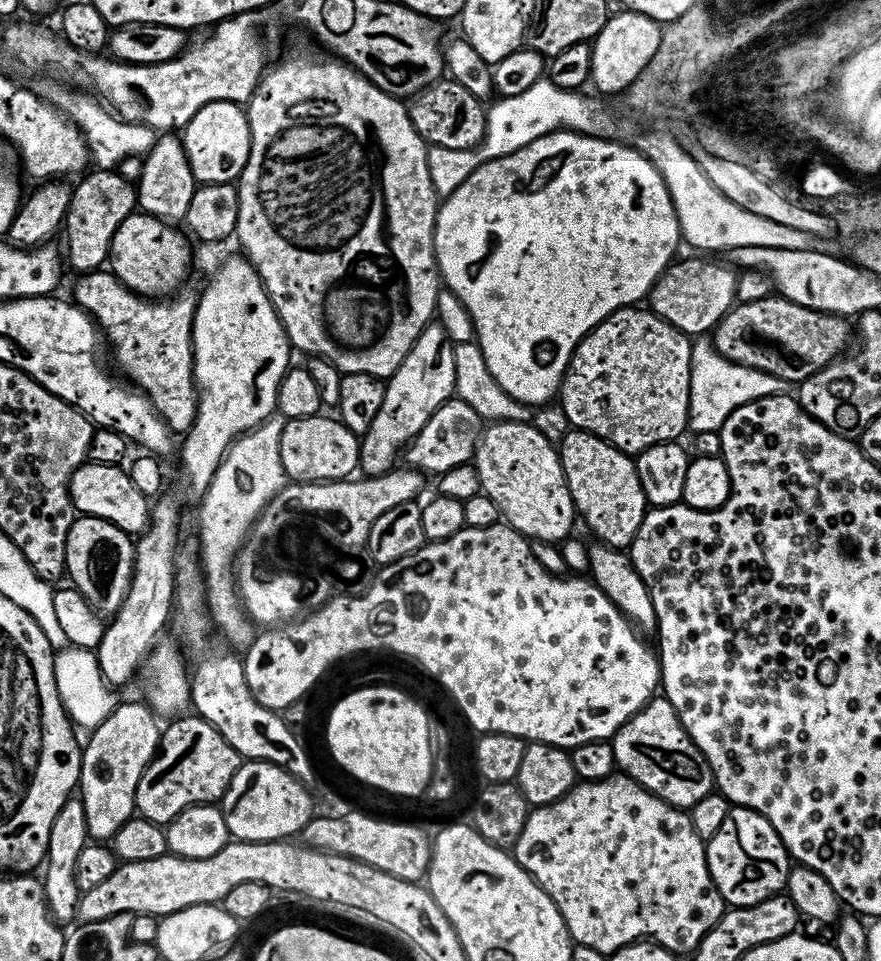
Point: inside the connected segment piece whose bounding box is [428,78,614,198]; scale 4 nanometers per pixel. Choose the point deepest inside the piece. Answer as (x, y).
(515, 122)

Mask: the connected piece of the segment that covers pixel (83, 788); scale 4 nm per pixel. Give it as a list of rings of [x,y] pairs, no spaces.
[[[124,702],[117,703],[116,709],[104,719],[104,721],[96,728],[91,729],[90,735],[92,736],[82,748],[82,755],[80,757],[80,783],[78,785],[78,799],[84,806],[85,814],[85,826],[87,828],[87,835],[96,842],[108,842],[115,837],[116,831],[122,827],[127,820],[131,820],[134,815],[134,809],[136,807],[136,787],[138,782],[142,778],[142,774],[146,770],[146,766],[152,760],[152,757],[157,755],[159,744],[162,744],[162,736],[160,740],[160,728],[156,725],[156,719],[158,719],[157,713],[153,711],[147,703],[141,702],[141,704],[124,704]]]

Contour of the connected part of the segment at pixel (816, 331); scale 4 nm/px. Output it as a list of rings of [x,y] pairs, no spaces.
[[[769,294],[760,300],[737,303],[716,325],[714,347],[735,364],[767,370],[779,380],[803,382],[844,352],[848,344],[848,324],[845,317],[835,316],[833,312],[815,312],[779,294]]]

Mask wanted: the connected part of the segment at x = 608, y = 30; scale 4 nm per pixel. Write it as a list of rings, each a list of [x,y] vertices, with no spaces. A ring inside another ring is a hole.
[[[620,10],[618,14],[613,13],[609,15],[607,22],[605,22],[602,30],[590,46],[589,77],[591,84],[593,82],[604,94],[616,94],[620,91],[624,92],[635,85],[645,72],[663,36],[663,31],[661,28],[658,28],[656,22],[657,21],[654,21],[651,17],[631,10]]]

